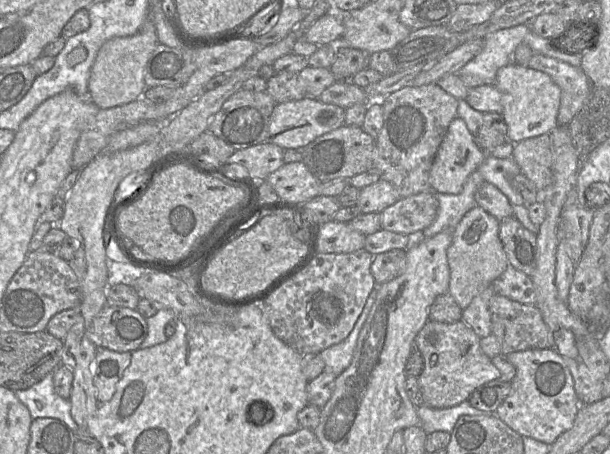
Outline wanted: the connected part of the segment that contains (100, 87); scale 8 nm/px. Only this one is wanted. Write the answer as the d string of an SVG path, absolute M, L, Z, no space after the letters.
M148 17L139 28L138 32L131 36L115 37L106 41L99 49L91 68L88 81L88 99L100 109L128 104L140 98L145 89L144 71L151 53L158 44L158 37L154 22Z

